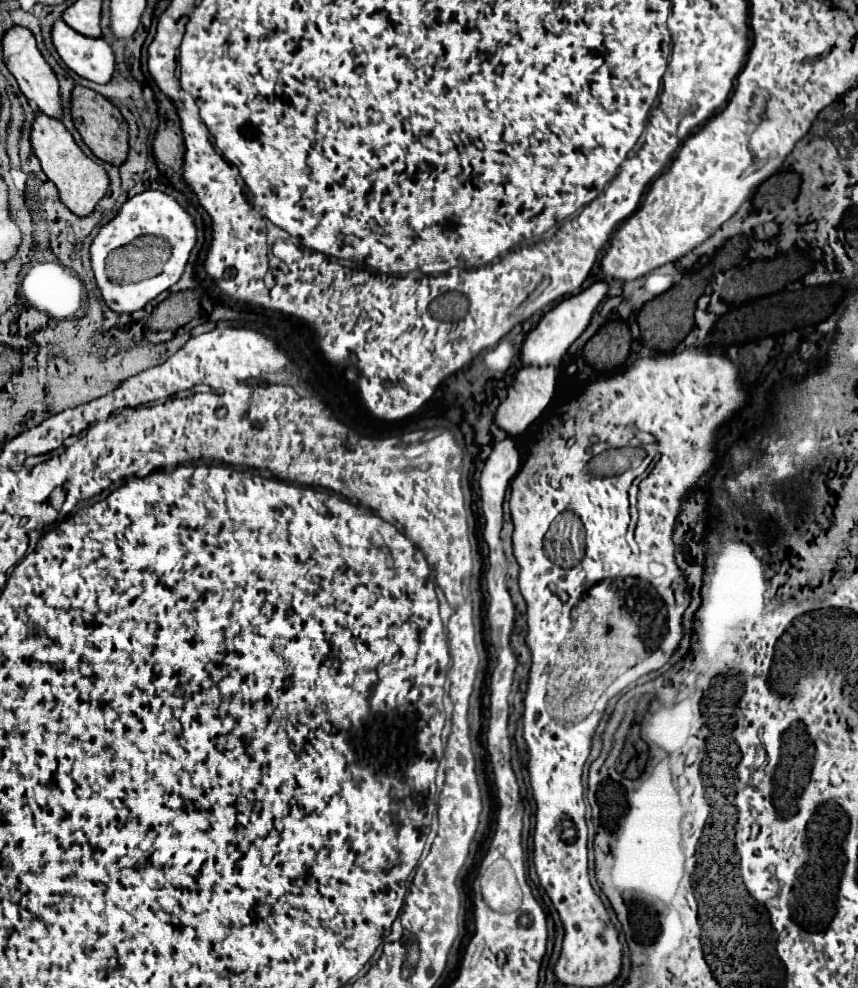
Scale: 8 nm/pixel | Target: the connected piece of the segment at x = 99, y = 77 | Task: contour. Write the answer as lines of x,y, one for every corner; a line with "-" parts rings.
63,20
53,26
53,44
73,72
81,78
107,84
115,76
115,54
113,48
105,40
87,38
67,26

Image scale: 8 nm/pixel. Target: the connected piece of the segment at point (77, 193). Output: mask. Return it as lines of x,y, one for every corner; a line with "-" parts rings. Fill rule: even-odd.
41,112
37,114
35,124
33,124
31,144
33,144
33,152
41,160
43,172
57,186
59,200
75,216
81,216
81,218
83,216
91,216
95,206
107,194
107,188
109,188
109,176
103,170
103,166
93,162
89,156
85,156
85,152
73,140
71,132
63,126
63,122
55,120
55,118
49,118
49,116
43,116

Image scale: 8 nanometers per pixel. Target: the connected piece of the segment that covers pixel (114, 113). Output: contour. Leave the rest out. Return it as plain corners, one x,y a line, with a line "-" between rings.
75,86
75,90
73,90
73,120
75,120
75,126
77,126
83,142
93,150
93,154
97,158
101,158
103,162
109,162
113,166
121,166
127,160
129,126
121,114
121,110
117,106
113,106
107,98
103,98
101,94
97,94
89,88

